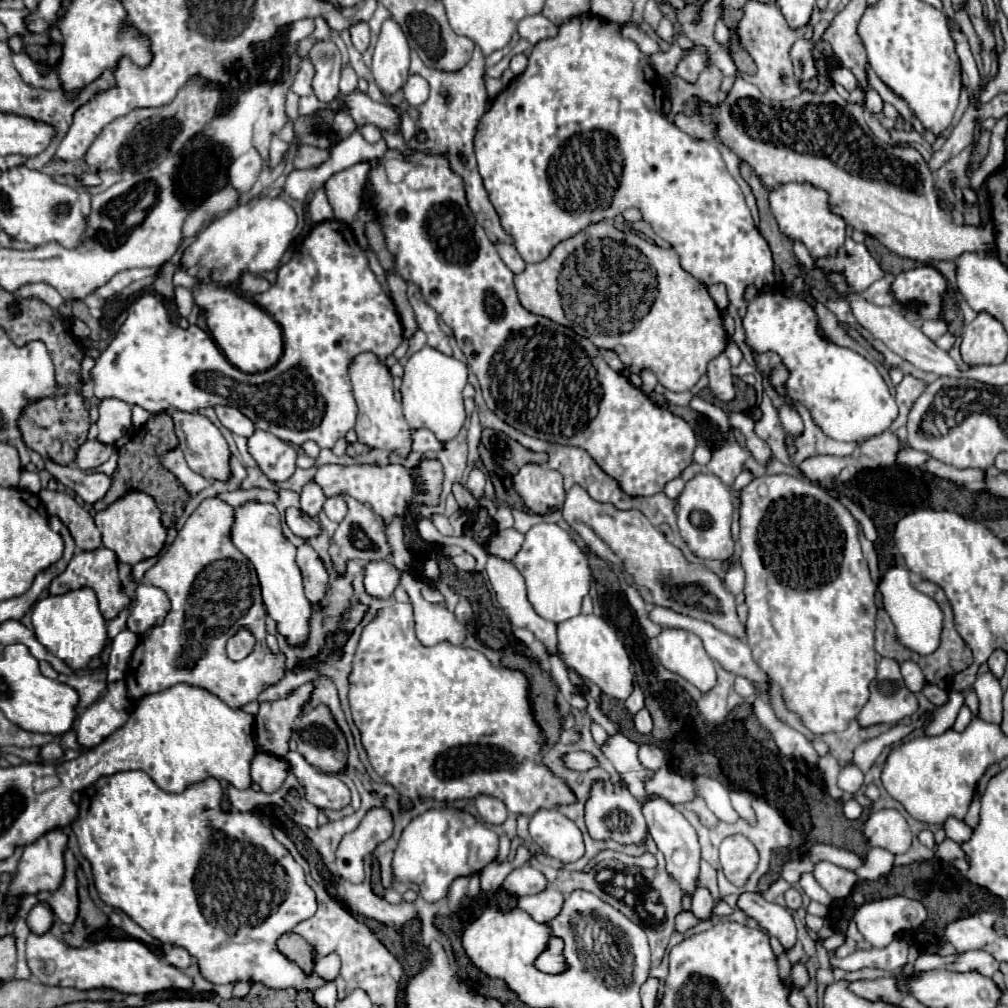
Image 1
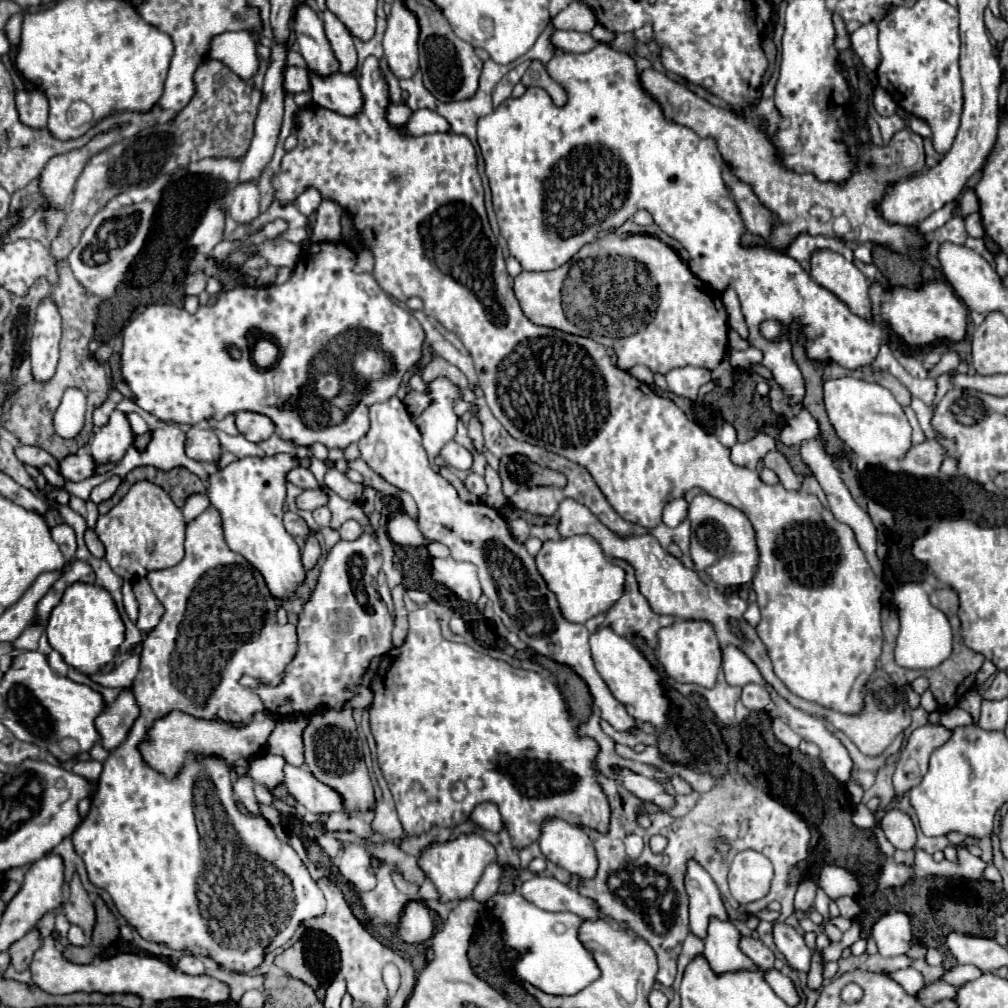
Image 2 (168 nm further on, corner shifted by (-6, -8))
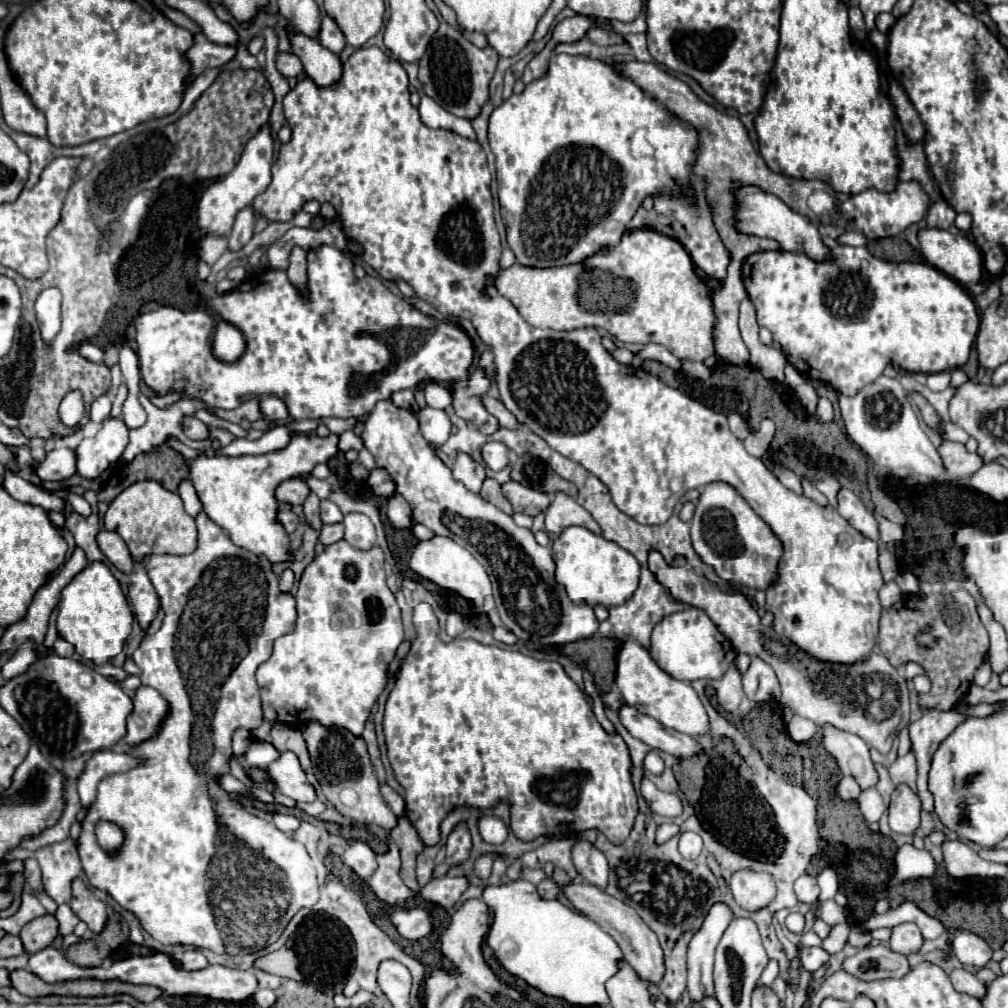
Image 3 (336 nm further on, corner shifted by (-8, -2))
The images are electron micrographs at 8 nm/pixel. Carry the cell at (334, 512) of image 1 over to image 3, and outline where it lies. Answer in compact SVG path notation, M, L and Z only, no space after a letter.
M346 514L344 516L344 540L358 548L370 550L376 544L376 530L366 514Z

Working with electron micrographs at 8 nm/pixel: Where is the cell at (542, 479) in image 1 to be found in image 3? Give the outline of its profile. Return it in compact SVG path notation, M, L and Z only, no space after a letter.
M520 482L502 484L502 494L508 498L514 512L522 512L528 516L536 516L538 512L544 512L550 504L548 494L542 494L538 490L530 490L528 486L522 486Z

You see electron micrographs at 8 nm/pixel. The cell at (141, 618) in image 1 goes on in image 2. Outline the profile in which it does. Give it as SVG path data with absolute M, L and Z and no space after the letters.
M140 578L134 582L134 594L140 604L140 616L138 616L136 626L142 632L150 632L160 622L160 618L164 614L164 606L160 604L160 600L156 600L152 588L148 588L146 578Z

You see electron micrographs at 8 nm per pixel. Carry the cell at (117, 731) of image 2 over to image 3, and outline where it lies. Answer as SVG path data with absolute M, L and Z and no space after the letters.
M142 686L134 696L134 712L128 716L128 734L126 742L136 746L158 736L170 704L158 694L158 690Z

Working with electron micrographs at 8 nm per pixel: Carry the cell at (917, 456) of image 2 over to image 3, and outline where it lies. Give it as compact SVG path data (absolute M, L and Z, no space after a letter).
M944 440L940 446L940 454L942 454L944 466L950 476L970 476L984 466L982 456L970 454L966 450L966 446L958 444L958 442Z

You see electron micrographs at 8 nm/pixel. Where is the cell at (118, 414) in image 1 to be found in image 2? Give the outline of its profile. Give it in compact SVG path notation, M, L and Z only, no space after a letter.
M120 410L110 414L110 422L102 426L90 440L90 452L98 464L118 462L124 452L130 448L134 432L130 428L128 416Z

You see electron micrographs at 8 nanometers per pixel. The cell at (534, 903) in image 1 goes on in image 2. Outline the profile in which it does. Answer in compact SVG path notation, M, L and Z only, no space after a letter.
M518 892L496 894L486 904L502 920L504 946L518 948L522 952L522 960L516 964L516 976L520 980L530 982L546 994L572 996L600 976L592 954L576 938L576 930L582 924L580 916L572 912L540 910L524 900Z

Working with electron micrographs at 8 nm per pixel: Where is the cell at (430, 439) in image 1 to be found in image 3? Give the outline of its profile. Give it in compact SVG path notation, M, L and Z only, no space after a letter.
M488 442L482 446L482 458L490 470L498 472L508 466L510 450L508 450L508 446L504 446L500 442Z

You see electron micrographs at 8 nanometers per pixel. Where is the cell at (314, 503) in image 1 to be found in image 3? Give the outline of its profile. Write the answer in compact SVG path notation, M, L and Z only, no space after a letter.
M322 500L322 504L320 504L320 520L322 520L322 524L338 524L338 522L342 522L342 512L340 512L340 508L334 504L334 502L330 502L330 500Z

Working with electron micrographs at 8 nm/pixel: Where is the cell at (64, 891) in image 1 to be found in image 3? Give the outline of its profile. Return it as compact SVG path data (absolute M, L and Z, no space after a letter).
M74 880L72 884L72 900L70 900L70 908L76 912L76 916L88 924L88 928L98 934L108 920L106 914L106 904L96 900L94 894L86 888L86 884L82 880Z

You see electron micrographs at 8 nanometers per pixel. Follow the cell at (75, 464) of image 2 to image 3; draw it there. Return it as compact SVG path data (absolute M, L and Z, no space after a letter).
M54 448L42 462L34 462L34 474L40 480L66 480L76 474L76 458L70 448Z

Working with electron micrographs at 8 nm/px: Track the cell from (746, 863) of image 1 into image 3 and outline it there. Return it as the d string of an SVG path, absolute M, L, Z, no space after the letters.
M738 870L730 880L730 888L738 906L748 912L768 908L776 896L776 886L768 874L750 874L750 870Z

